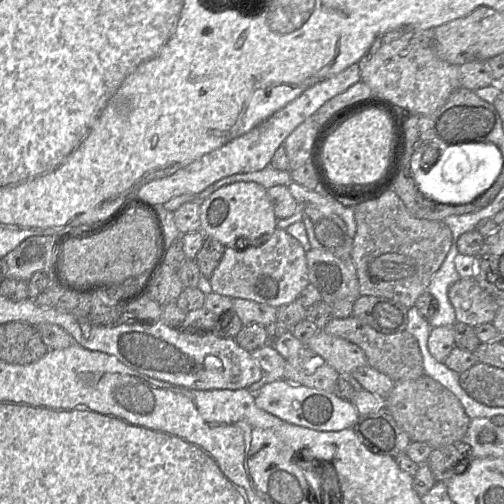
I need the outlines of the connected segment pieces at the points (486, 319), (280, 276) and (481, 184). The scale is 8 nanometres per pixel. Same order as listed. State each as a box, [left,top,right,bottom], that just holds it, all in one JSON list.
[[448,278,500,327],[209,228,310,308],[415,143,503,203]]

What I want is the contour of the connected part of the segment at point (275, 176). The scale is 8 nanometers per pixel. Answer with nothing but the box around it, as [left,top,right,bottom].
[194,165,293,204]

